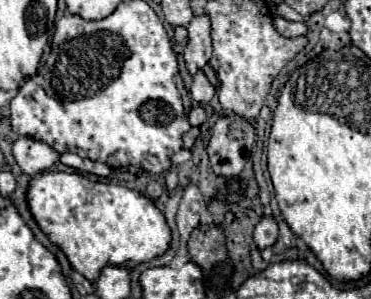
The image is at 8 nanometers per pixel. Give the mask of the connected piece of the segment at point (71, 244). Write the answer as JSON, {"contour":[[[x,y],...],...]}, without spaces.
{"contour":[[[47,171],[35,175],[27,185],[27,205],[41,227],[41,231],[49,237],[49,241],[59,247],[65,257],[69,259],[71,267],[79,271],[89,281],[95,281],[99,277],[99,271],[105,265],[125,265],[125,263],[145,263],[159,255],[163,255],[171,241],[171,231],[165,223],[163,213],[149,201],[145,195],[131,191],[121,185],[101,183],[93,181],[81,173],[63,173],[63,171]]]}

